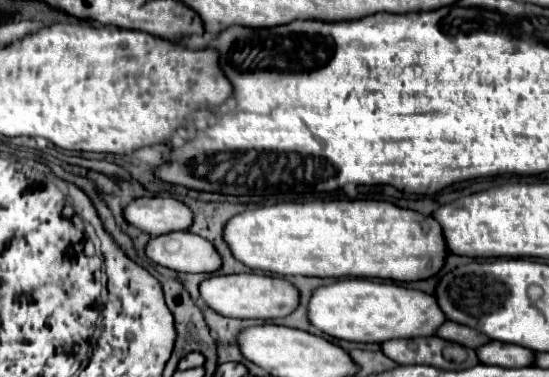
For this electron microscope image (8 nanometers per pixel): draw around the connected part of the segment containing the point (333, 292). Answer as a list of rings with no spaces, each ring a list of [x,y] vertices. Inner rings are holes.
[[[338,279],[314,291],[308,305],[308,319],[332,337],[356,343],[380,343],[386,339],[436,335],[448,317],[438,309],[434,297],[424,291],[372,279]]]

